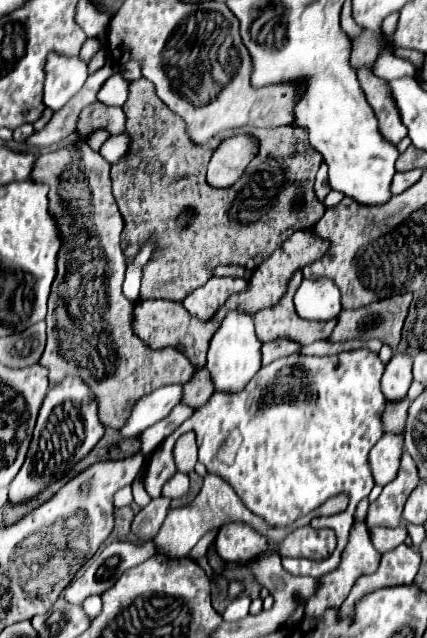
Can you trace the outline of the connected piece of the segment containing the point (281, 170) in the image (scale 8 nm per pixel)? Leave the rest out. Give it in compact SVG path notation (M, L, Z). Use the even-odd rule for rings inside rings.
M147 79L131 83L131 93L123 105L131 145L129 151L111 165L113 195L125 219L121 249L127 263L141 251L139 247L145 245L147 237L155 237L161 249L143 265L141 299L181 301L209 281L215 265L241 265L253 271L295 231L313 227L323 217L325 207L313 193L313 181L323 157L311 149L305 129L293 125L247 129L247 133L259 139L257 157L233 187L213 189L205 181L205 169L217 143L229 135L219 133L209 143L195 145L185 133L183 119L173 111L169 115L167 107L165 113L161 113L159 103ZM299 185L305 193L305 207L303 211L291 211ZM187 207L197 209L197 221L187 229L177 229L175 219Z

